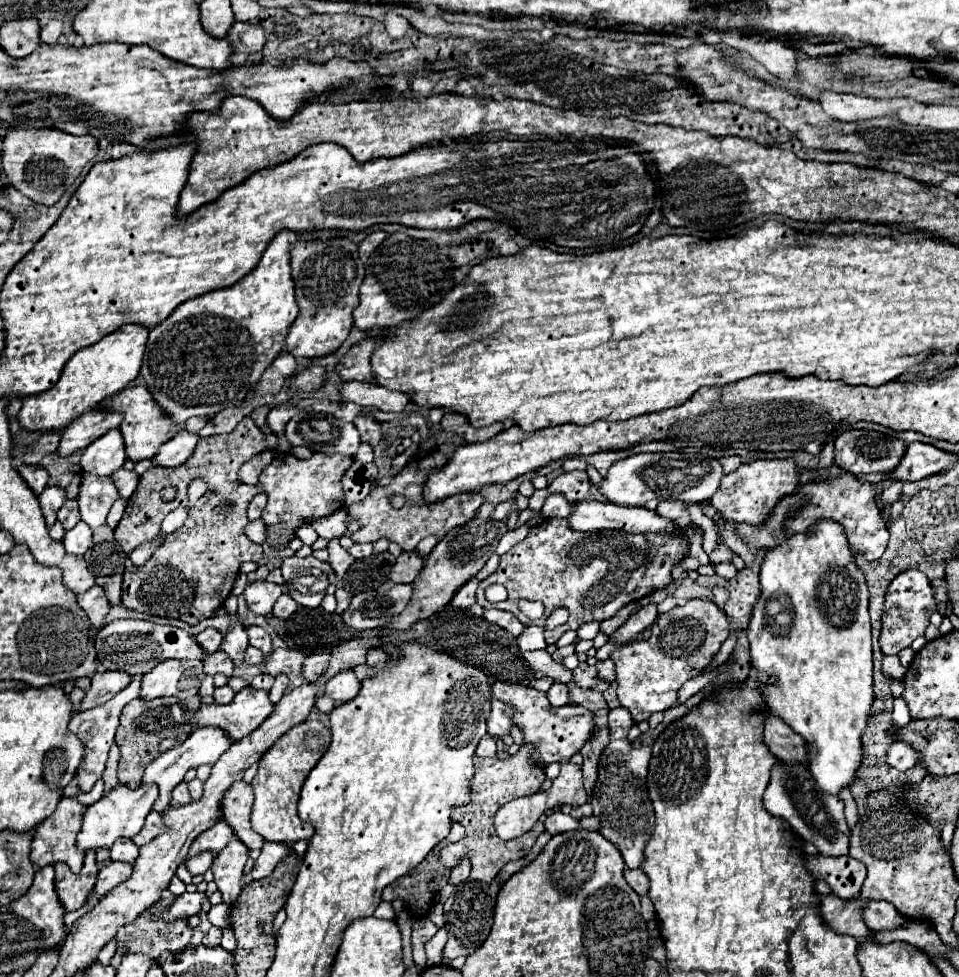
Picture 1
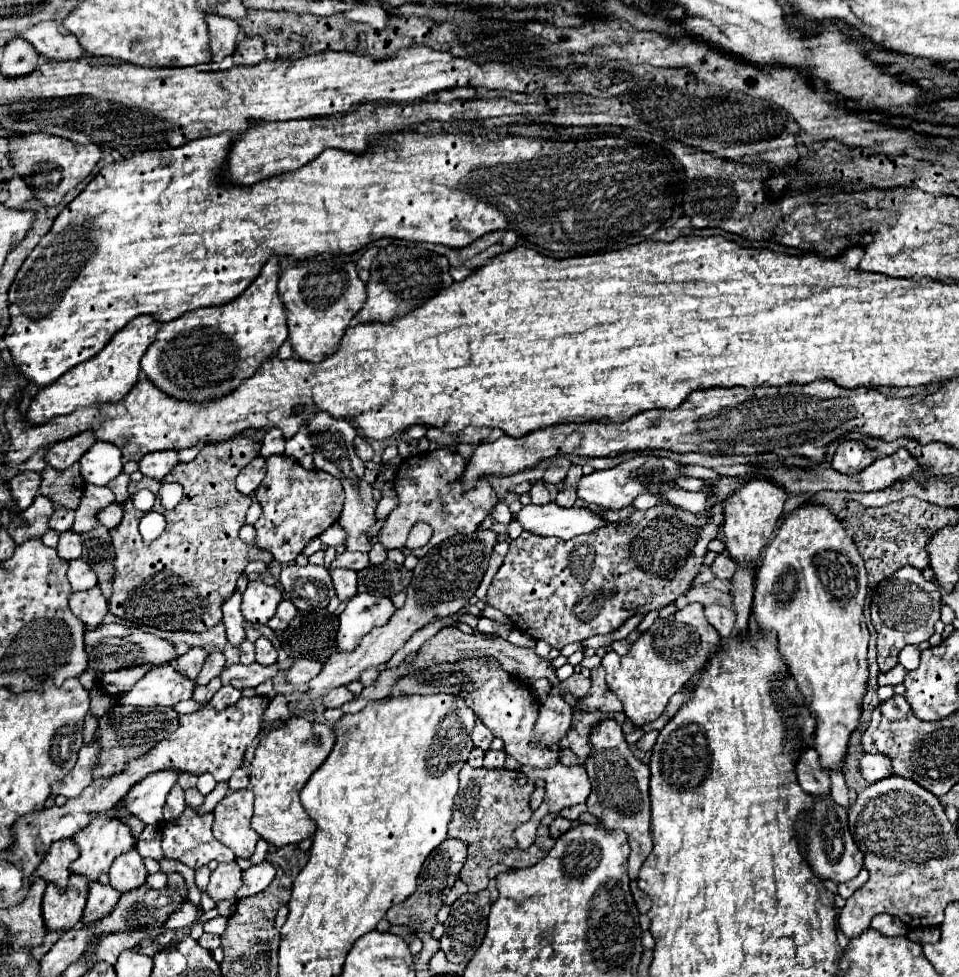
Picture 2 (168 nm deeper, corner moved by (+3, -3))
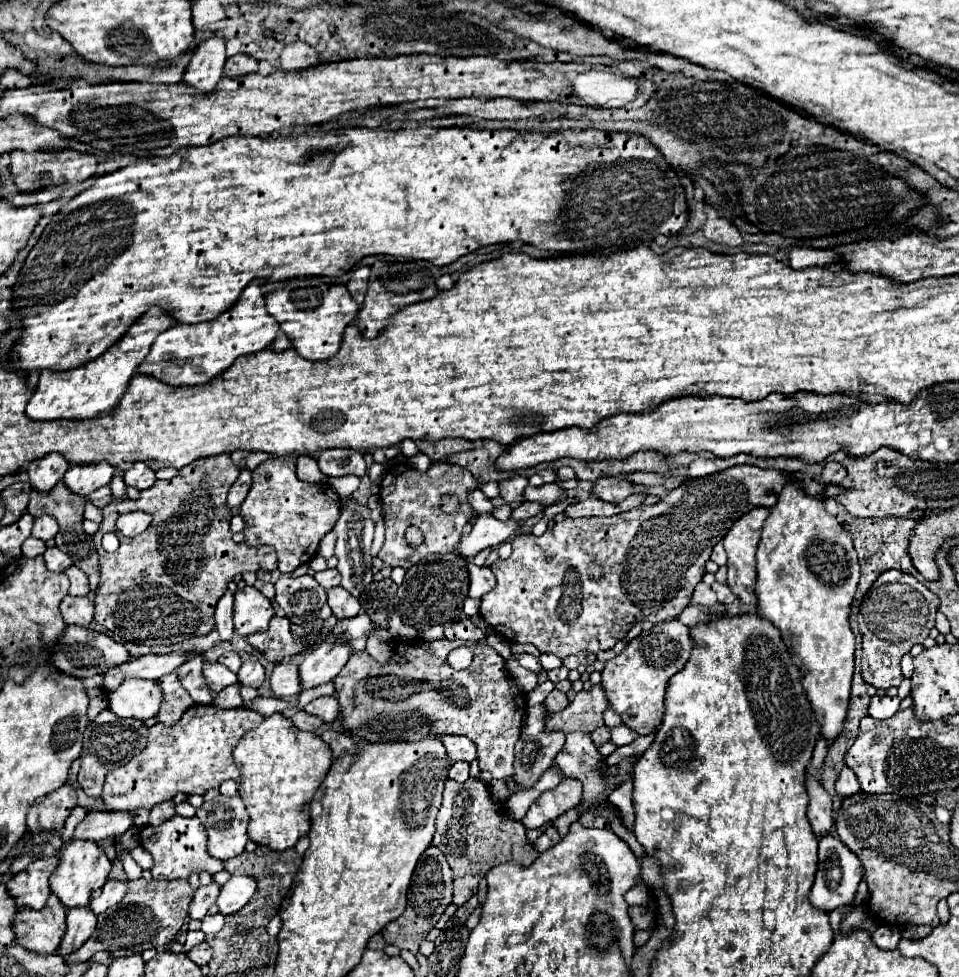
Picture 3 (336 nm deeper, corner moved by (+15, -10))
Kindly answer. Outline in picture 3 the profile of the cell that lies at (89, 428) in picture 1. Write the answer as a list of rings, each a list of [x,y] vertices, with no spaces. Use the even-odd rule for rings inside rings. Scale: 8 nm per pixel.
[[[48,454],[44,458],[32,460],[28,464],[28,476],[30,476],[30,484],[40,490],[52,490],[56,486],[56,482],[62,480],[64,472],[70,468],[70,462],[62,456],[62,454]]]

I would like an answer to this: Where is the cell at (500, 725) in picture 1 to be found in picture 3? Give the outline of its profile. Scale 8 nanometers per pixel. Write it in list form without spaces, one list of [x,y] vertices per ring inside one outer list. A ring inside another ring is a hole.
[[[442,736],[442,742],[454,762],[472,762],[476,758],[476,744],[466,736]]]

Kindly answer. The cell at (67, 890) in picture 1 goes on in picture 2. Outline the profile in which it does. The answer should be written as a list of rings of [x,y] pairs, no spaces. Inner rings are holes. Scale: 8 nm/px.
[[[70,875],[66,889],[48,885],[42,899],[42,917],[48,931],[68,931],[80,919],[86,905],[88,881],[80,875]]]

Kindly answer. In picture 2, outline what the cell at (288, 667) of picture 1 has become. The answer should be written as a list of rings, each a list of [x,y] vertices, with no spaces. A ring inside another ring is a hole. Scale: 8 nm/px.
[[[234,663],[228,665],[222,673],[220,679],[224,685],[232,685],[238,689],[244,687],[258,687],[258,683],[274,677],[278,673],[278,665],[260,665],[260,663],[252,663],[252,665],[242,665],[242,663]]]

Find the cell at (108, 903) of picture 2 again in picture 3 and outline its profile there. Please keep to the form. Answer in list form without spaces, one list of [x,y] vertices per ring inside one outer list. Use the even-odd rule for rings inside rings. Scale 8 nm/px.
[[[76,906],[68,910],[66,924],[68,928],[58,948],[58,954],[62,956],[68,952],[74,952],[76,948],[80,948],[80,944],[84,944],[84,940],[88,940],[88,936],[92,936],[96,928],[96,916],[92,914],[90,906]]]

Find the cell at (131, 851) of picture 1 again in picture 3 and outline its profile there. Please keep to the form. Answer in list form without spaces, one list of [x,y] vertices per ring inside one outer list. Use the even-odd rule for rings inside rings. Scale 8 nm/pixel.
[[[106,880],[106,884],[102,886],[102,894],[90,902],[90,908],[100,914],[104,910],[108,910],[110,906],[118,904],[128,892],[128,882],[122,880]]]

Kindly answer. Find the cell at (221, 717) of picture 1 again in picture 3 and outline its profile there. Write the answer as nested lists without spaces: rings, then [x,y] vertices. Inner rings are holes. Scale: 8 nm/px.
[[[194,704],[184,712],[184,716],[174,724],[166,726],[158,722],[156,726],[150,728],[148,734],[148,744],[146,748],[134,756],[126,766],[120,766],[112,772],[108,772],[104,790],[102,790],[102,802],[106,806],[106,812],[118,812],[118,810],[136,810],[136,808],[152,808],[164,800],[172,800],[174,794],[184,792],[184,794],[206,794],[212,788],[220,788],[224,780],[238,780],[240,772],[234,764],[234,748],[240,742],[240,738],[252,730],[258,728],[258,724],[264,720],[262,714],[248,710],[248,708],[232,708],[232,710],[220,710],[212,706],[202,706]]]

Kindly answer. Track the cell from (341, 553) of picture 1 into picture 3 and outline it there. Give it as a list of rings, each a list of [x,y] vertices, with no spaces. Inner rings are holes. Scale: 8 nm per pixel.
[[[342,586],[328,590],[328,606],[332,608],[336,618],[352,618],[360,612],[360,602]]]

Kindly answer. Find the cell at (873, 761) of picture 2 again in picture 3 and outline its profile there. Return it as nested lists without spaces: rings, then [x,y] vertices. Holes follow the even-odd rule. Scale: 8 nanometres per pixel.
[[[844,766],[838,780],[836,780],[836,792],[846,798],[846,796],[852,796],[852,794],[858,794],[860,792],[860,784],[858,784],[858,778],[856,774],[852,772],[852,768]]]

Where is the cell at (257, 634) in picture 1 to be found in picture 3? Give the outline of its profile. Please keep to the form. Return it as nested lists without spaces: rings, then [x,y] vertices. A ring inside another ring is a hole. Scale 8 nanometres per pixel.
[[[246,660],[242,664],[242,668],[238,670],[238,678],[240,678],[242,686],[260,688],[260,684],[264,682],[264,676],[266,676],[264,666],[260,662],[252,662],[252,660]]]

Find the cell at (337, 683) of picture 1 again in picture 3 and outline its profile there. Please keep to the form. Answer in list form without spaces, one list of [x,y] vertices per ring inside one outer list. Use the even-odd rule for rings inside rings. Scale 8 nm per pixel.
[[[320,696],[320,698],[316,698],[316,700],[312,700],[310,704],[304,706],[304,710],[308,714],[314,714],[324,722],[332,722],[340,712],[338,708],[340,706],[338,706],[338,700],[334,696]]]

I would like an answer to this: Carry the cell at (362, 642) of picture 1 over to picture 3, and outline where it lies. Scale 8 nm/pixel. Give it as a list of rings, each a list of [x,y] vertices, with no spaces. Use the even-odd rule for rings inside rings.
[[[458,552],[440,554],[438,560],[420,562],[406,570],[404,582],[398,586],[396,600],[400,602],[400,618],[404,624],[414,626],[420,632],[434,624],[452,622],[462,614],[462,604],[468,596],[468,562]]]

